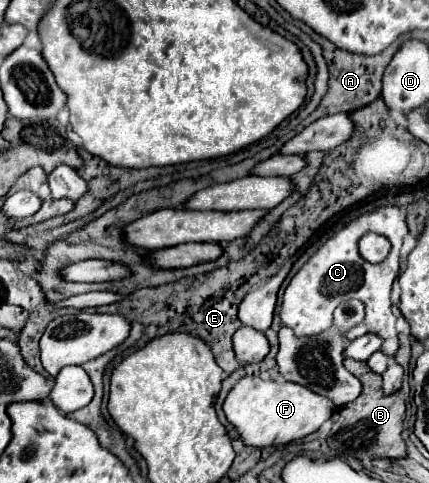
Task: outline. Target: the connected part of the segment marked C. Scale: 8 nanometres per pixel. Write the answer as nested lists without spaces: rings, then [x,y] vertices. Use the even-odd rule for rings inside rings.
[[[384,205],[384,207],[376,207],[376,209],[356,217],[354,221],[344,225],[340,231],[336,231],[302,265],[302,269],[290,279],[290,283],[284,291],[284,301],[282,301],[282,311],[280,311],[282,323],[286,327],[292,327],[296,335],[318,335],[330,327],[332,313],[338,307],[338,303],[348,299],[348,297],[354,297],[366,305],[366,317],[360,325],[350,329],[346,333],[346,337],[352,341],[352,339],[358,339],[366,333],[378,333],[384,339],[382,351],[390,353],[390,357],[394,359],[394,353],[398,349],[398,337],[396,337],[396,329],[394,329],[396,317],[392,313],[390,289],[392,289],[392,281],[400,269],[398,267],[398,253],[402,247],[402,239],[408,231],[404,219],[406,219],[406,211],[402,207]],[[368,231],[380,233],[392,243],[390,255],[380,265],[366,263],[358,253],[358,239]]]

